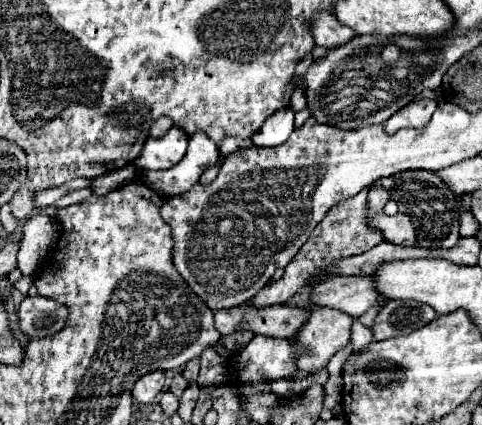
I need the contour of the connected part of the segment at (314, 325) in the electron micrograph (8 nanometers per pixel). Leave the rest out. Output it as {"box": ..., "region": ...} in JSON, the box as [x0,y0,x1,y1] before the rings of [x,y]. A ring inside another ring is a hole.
{"box":[296,310,356,374],"region":[[[314,310],[306,326],[302,326],[296,336],[302,346],[302,356],[298,358],[300,370],[314,374],[328,366],[332,356],[348,346],[354,320],[356,318],[350,318],[350,314],[342,314],[340,310]]]}

